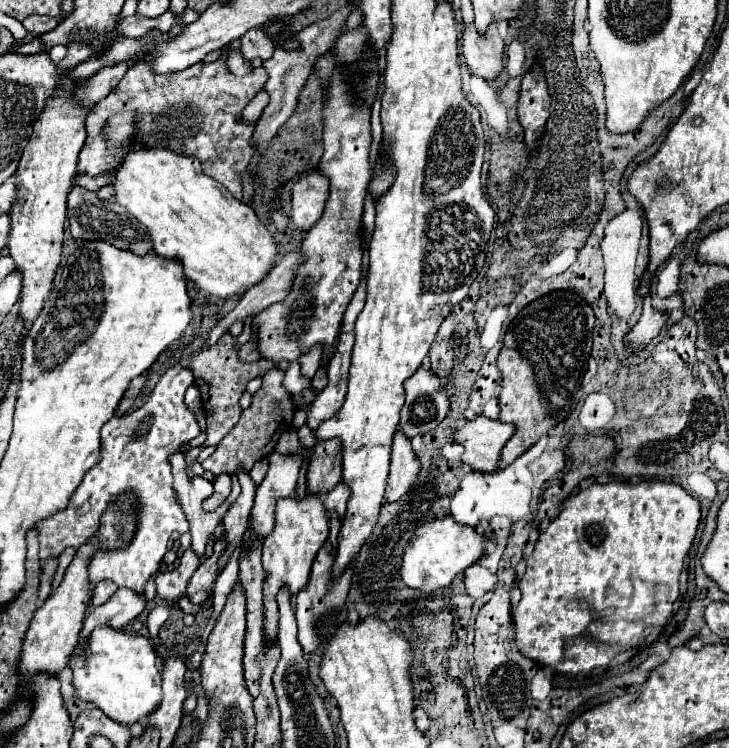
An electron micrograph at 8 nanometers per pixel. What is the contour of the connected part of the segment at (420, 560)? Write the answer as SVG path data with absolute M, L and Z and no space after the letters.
M444 517L436 521L424 523L420 529L416 529L414 539L410 541L408 549L402 557L402 569L400 577L410 589L432 593L436 589L444 589L452 583L452 579L474 565L480 555L484 553L484 537L476 533L474 527L460 525L454 521L454 517Z

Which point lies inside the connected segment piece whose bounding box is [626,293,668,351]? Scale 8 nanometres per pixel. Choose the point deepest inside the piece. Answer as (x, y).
(652, 322)

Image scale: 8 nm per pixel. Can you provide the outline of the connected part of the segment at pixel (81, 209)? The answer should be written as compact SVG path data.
M76 185L68 195L68 221L70 233L76 241L108 241L118 249L128 249L140 257L154 251L148 229L144 229L144 225L140 225L140 221L136 221L136 217L132 217L122 205L116 205L114 201L102 201L96 197L96 193Z

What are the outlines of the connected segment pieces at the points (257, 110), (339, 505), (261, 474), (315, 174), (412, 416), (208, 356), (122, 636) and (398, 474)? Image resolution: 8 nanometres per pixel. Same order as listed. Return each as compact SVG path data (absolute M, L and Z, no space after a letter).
M260 91L248 105L246 105L246 109L244 109L244 113L242 113L242 117L246 119L246 121L250 121L250 123L256 123L258 119L260 119L260 115L262 115L262 111L264 111L264 107L268 105L268 101L270 101L270 97L268 97L268 93L266 91Z
M342 481L332 489L332 493L326 495L324 505L328 511L336 511L340 513L340 519L344 517L344 509L348 505L348 485L344 485Z
M267 458L261 459L254 464L250 472L250 476L252 477L256 486L258 486L263 481L268 471L268 467L269 462Z
M320 169L302 173L292 187L292 223L298 229L308 231L322 217L326 199L328 179L320 173Z
M422 365L412 377L408 377L408 381L404 381L404 389L406 403L400 411L400 429L406 437L436 429L450 409L442 379Z
M212 303L202 311L202 325L194 331L192 343L184 349L184 353L180 357L180 365L194 373L194 385L202 393L202 407L204 407L204 415L208 421L208 427L206 427L208 439L198 447L190 447L189 451L185 453L188 475L193 475L191 465L200 452L207 446L219 444L220 439L238 423L238 417L242 413L238 401L240 401L240 395L244 393L248 381L254 377L264 377L270 369L278 367L278 363L272 363L268 359L260 359L256 363L242 363L238 357L236 337L232 337L230 333L224 333L224 337L220 337L220 341L216 345L206 347L208 333L216 327L216 321L220 321L218 315L220 315L220 309Z
M98 627L86 641L84 649L76 649L70 657L72 685L82 701L94 703L108 717L130 725L156 711L162 699L162 673L152 643L142 635L130 635L112 627Z
M398 429L398 433L394 435L394 445L392 445L392 461L390 461L390 473L388 473L388 485L386 485L386 501L390 503L390 501L400 499L412 487L412 483L416 481L418 471L420 471L420 461L416 457L410 441Z

